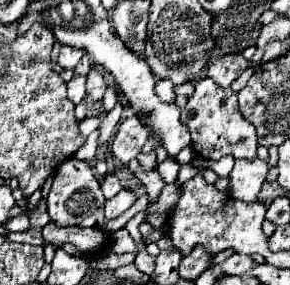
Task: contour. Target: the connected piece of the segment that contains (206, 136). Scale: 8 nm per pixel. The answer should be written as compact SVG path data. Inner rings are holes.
M201 78L195 86L195 92L187 100L187 106L181 112L181 120L187 122L187 128L191 132L191 146L199 154L199 158L205 160L219 160L225 154L231 154L235 158L249 158L253 160L257 156L257 136L255 126L247 122L239 110L237 94L231 88L219 88L211 78Z

